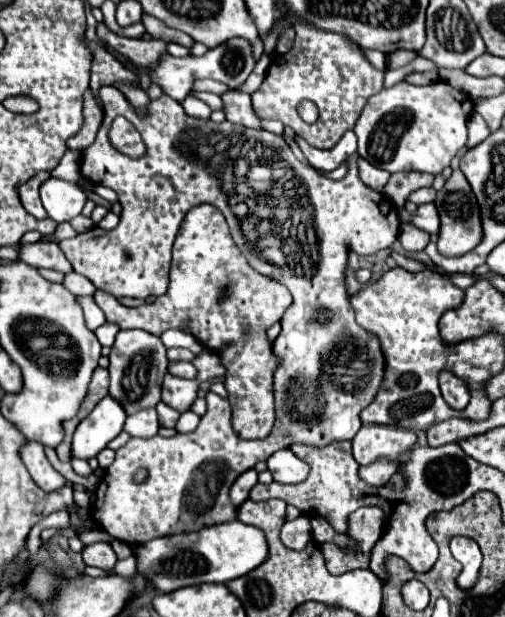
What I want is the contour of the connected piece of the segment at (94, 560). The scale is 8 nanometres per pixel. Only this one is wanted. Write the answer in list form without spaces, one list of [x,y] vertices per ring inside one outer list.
[[[92,543],[82,549],[82,559],[86,565],[100,567],[100,569],[112,569],[116,563],[116,553],[110,543]]]

